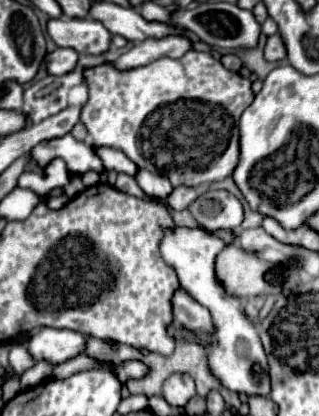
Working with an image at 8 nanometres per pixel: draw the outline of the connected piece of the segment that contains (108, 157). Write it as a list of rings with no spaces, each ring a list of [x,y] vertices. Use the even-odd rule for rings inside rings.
[[[94,147],[96,155],[102,159],[104,167],[108,171],[118,171],[118,173],[128,173],[134,175],[134,169],[138,169],[122,151],[118,149],[106,149],[106,147]]]

